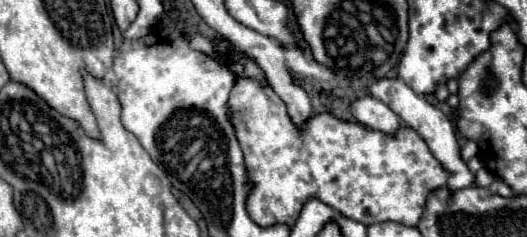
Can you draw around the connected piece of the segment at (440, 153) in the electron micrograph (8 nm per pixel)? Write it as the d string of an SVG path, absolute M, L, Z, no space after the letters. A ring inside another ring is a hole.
M381 79L381 81L377 81L375 85L369 87L369 93L371 93L375 99L383 101L385 105L389 105L391 111L397 113L397 115L403 119L405 125L413 127L413 129L421 135L421 139L429 145L429 149L433 151L433 155L435 155L435 157L443 163L443 167L451 173L449 183L447 183L449 191L457 191L457 189L463 189L463 187L473 185L473 173L467 169L465 161L463 161L461 155L459 155L459 143L457 143L457 139L455 139L455 129L453 129L453 125L449 123L449 119L443 115L441 109L437 109L435 105L431 105L431 103L425 99L425 95L415 93L403 79Z

